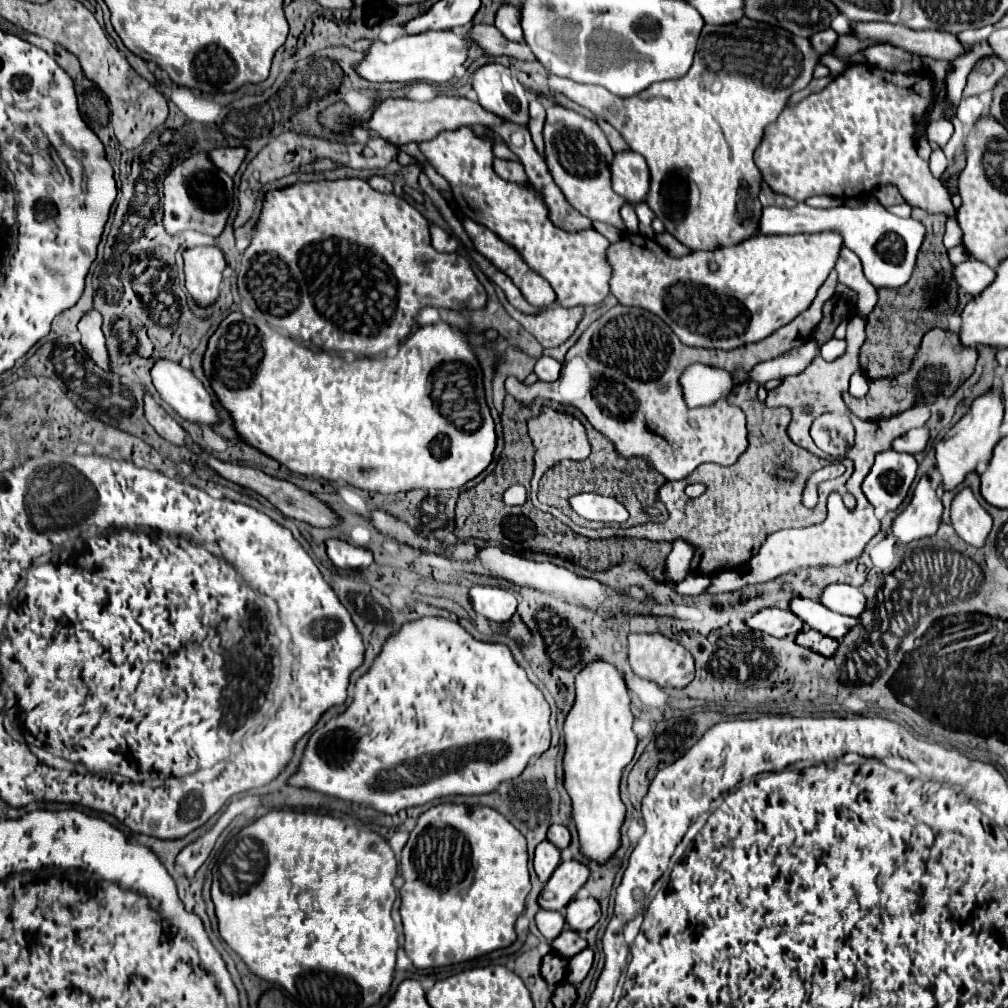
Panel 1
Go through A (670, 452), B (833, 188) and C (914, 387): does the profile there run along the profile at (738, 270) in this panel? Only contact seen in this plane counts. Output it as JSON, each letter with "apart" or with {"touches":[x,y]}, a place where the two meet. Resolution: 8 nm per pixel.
{"A":{"touches":[722,348]},"B":"apart","C":"apart"}

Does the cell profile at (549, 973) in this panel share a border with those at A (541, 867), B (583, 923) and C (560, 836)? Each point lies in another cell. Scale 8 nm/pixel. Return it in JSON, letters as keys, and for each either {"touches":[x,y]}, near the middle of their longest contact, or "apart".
{"A":"apart","B":"apart","C":"apart"}

